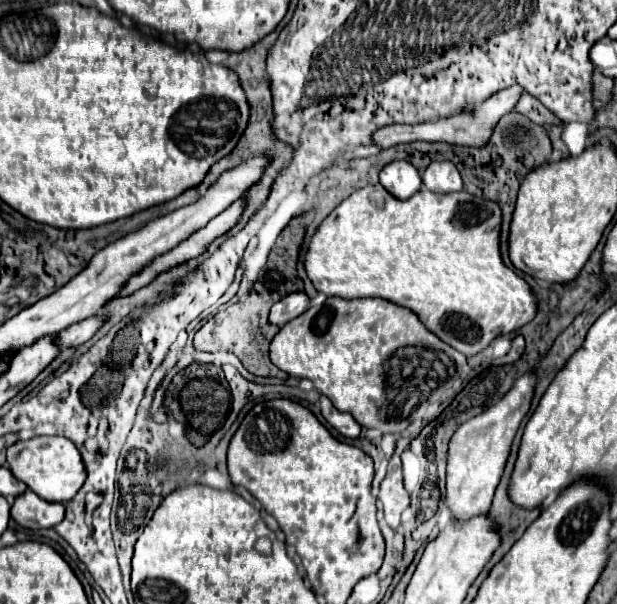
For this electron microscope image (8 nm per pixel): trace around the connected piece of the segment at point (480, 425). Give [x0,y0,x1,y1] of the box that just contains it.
[446,374,536,522]

